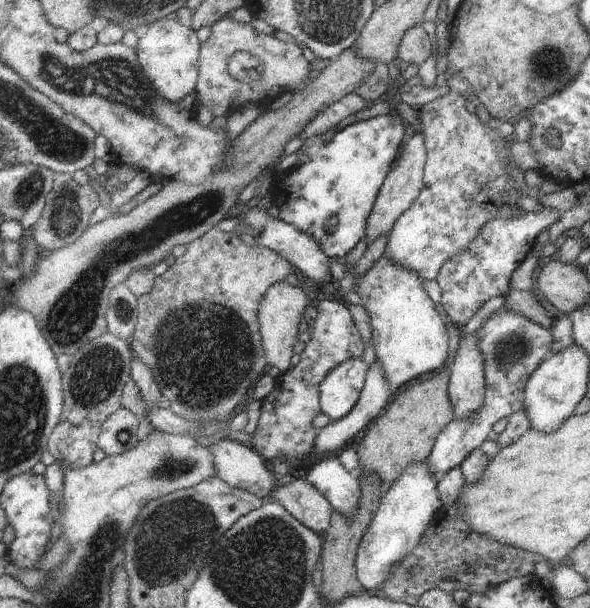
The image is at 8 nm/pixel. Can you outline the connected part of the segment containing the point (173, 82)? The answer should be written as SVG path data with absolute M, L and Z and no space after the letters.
M161 19L155 23L147 34L139 40L137 46L140 63L147 73L149 80L153 81L157 92L170 103L181 103L194 98L200 84L200 66L202 57L202 44L197 30L183 21Z

